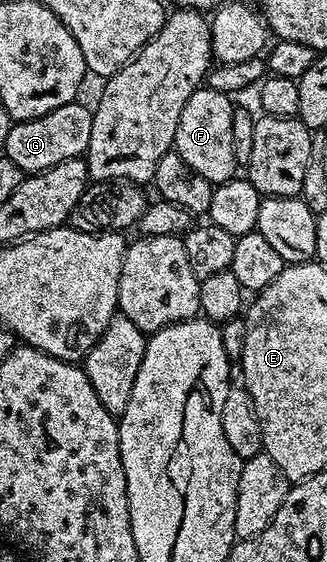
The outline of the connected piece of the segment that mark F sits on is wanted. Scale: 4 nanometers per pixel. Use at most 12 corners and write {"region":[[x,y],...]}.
{"region":[[201,86],[174,149],[212,184],[237,174],[234,103]]}

